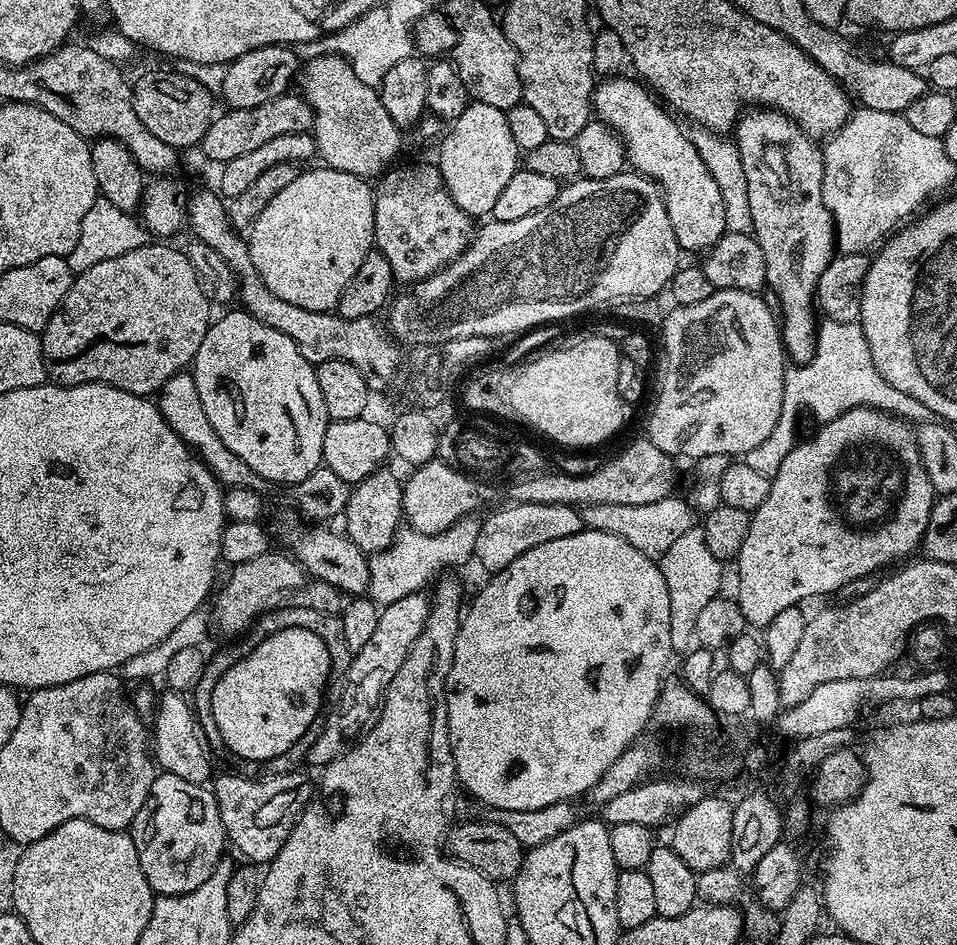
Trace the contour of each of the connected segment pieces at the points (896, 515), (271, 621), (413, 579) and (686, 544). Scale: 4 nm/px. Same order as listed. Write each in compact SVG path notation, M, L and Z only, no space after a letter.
M865 406L846 410L846 414L841 416L833 415L817 428L820 429L809 440L801 439L792 447L790 454L786 454L778 474L771 477L772 485L770 494L766 494L766 502L762 502L762 506L758 506L755 512L751 513L750 534L746 534L746 542L742 542L742 550L738 557L738 565L740 564L738 603L745 621L751 627L753 624L756 630L763 630L781 610L803 605L805 603L803 600L808 600L811 596L824 596L827 592L836 592L843 584L855 585L863 576L879 573L879 568L910 555L915 548L917 551L924 543L926 522L930 522L932 506L938 499L938 493L932 489L932 483L924 469L924 460L920 457L920 448L916 445L913 429L899 416L882 412L879 408Z
M299 602L293 603L291 606L275 608L259 616L252 627L243 633L243 646L236 644L240 642L228 642L225 648L220 648L213 656L209 655L207 657L204 669L202 670L202 678L198 681L194 689L194 697L196 696L196 700L194 699L194 711L196 720L200 723L200 731L209 749L216 750L218 748L220 750L224 748L224 739L221 738L220 732L216 728L214 714L212 713L212 691L216 685L216 680L222 678L222 674L226 674L226 670L230 670L230 666L234 666L244 657L246 649L255 648L260 641L266 639L270 634L274 634L278 630L290 630L288 624L296 624L302 630L310 630L310 634L318 634L318 638L322 638L322 642L326 642L326 650L330 654L333 673L343 674L347 670L354 653L350 650L350 645L346 643L340 617L335 616L332 620L324 620L325 616L326 614L322 614L318 610L314 610Z
M475 515L463 516L454 526L442 530L438 534L422 534L411 526L401 527L386 550L371 553L368 561L370 582L367 595L383 606L390 602L398 602L398 598L406 598L406 594L421 591L427 580L433 581L443 568L452 568L455 564L464 564L473 559L480 520Z
M700 526L680 535L670 549L660 556L658 563L662 578L666 578L666 591L670 594L670 642L673 649L684 650L693 643L698 626L698 613L707 603L721 595L720 583L724 580L725 565L718 558L714 558L714 554L710 554L703 527Z

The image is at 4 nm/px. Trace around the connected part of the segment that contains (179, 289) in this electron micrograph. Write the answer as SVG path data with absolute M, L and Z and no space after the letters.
M151 242L129 253L121 254L118 258L106 258L96 266L91 266L85 272L79 273L73 279L66 298L58 306L58 310L50 318L50 322L44 328L40 341L44 351L44 361L48 367L48 375L55 383L61 386L69 384L109 384L118 390L126 390L135 396L151 397L159 393L161 386L170 378L174 378L179 372L185 371L196 359L198 346L202 346L202 338L206 338L208 326L214 319L213 305L206 298L202 286L198 282L198 274L194 274L194 266L190 266L190 258L187 251L171 248L168 242Z

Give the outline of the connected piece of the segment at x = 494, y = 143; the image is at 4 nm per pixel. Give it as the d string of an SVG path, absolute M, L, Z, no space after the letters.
M475 102L469 103L461 116L451 121L448 133L443 133L444 141L440 144L440 160L438 159L438 167L442 178L446 182L446 190L450 190L450 198L458 204L458 206L473 218L479 216L487 217L494 210L494 202L506 187L506 182L510 182L510 178L514 178L514 174L518 170L518 165L522 160L520 148L514 142L514 137L510 134L510 122L508 114L502 110L498 110L498 106L486 106Z

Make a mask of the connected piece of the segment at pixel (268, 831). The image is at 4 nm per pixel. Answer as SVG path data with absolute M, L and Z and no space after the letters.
M243 774L219 776L214 780L214 795L227 843L231 847L233 844L244 855L245 861L257 866L267 865L278 850L282 850L292 825L308 807L313 785L311 788L303 784L296 776L272 776L269 780L249 778Z

